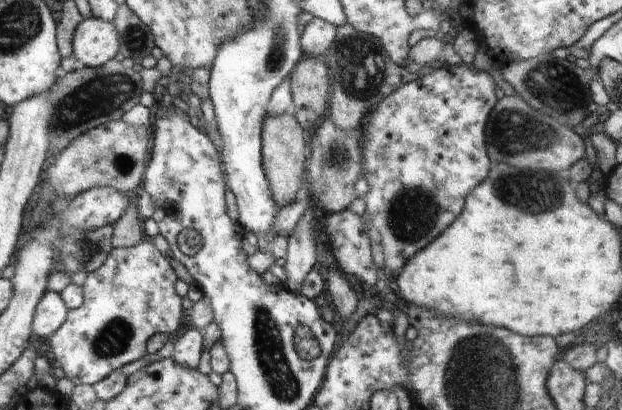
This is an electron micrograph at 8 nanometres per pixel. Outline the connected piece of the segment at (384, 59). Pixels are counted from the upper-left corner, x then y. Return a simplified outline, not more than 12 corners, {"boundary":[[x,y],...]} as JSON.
{"boundary":[[336,26],[328,118],[345,132],[419,78],[376,36]]}

